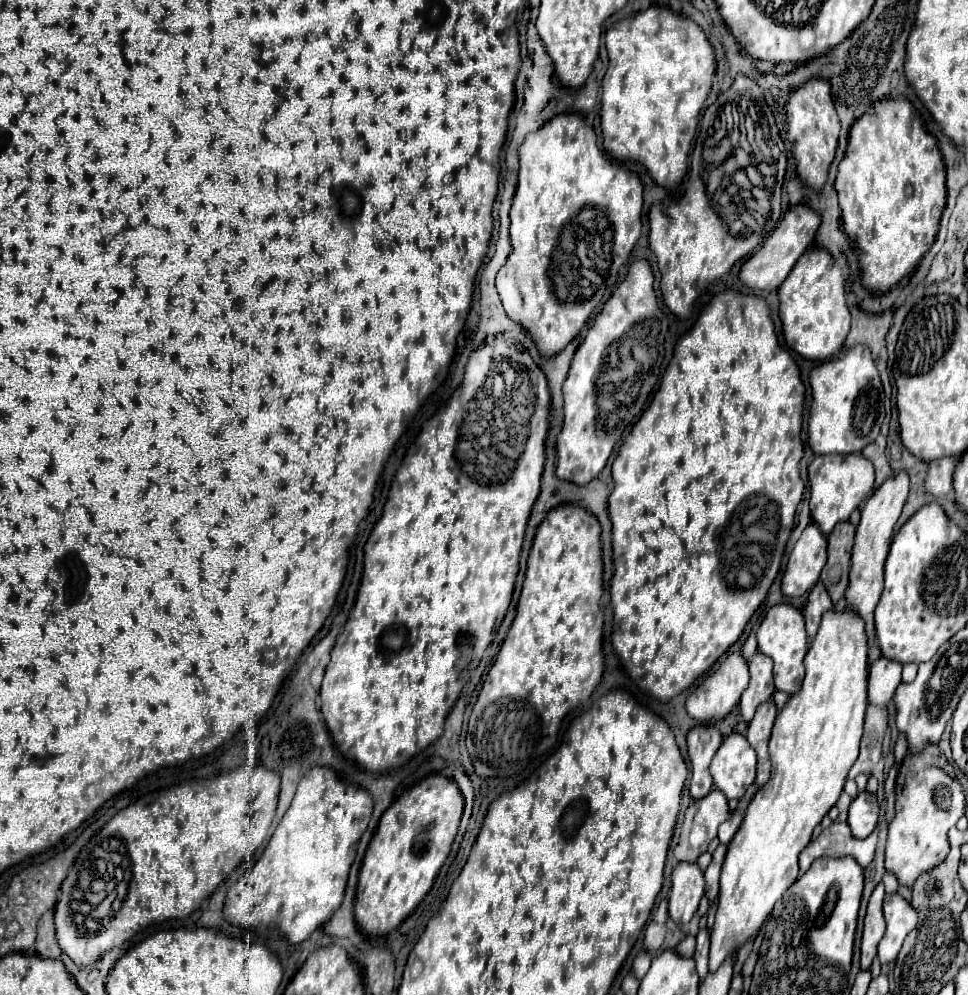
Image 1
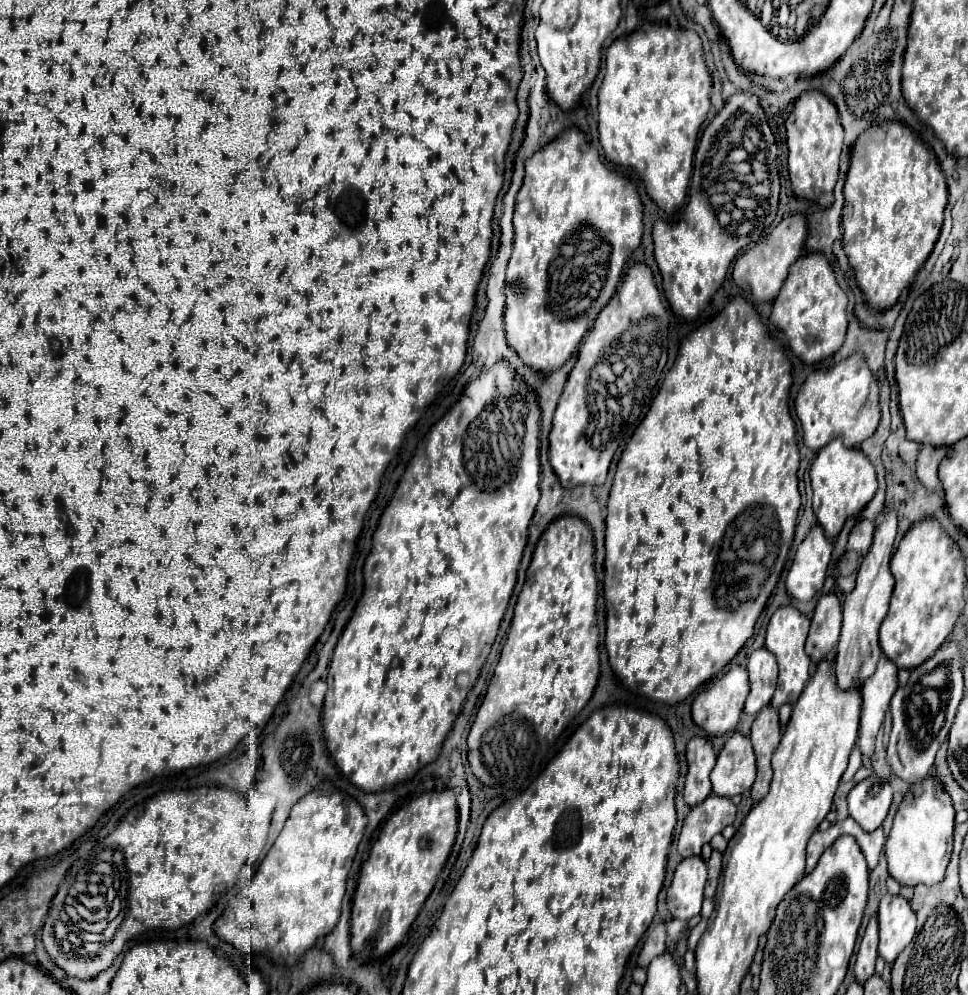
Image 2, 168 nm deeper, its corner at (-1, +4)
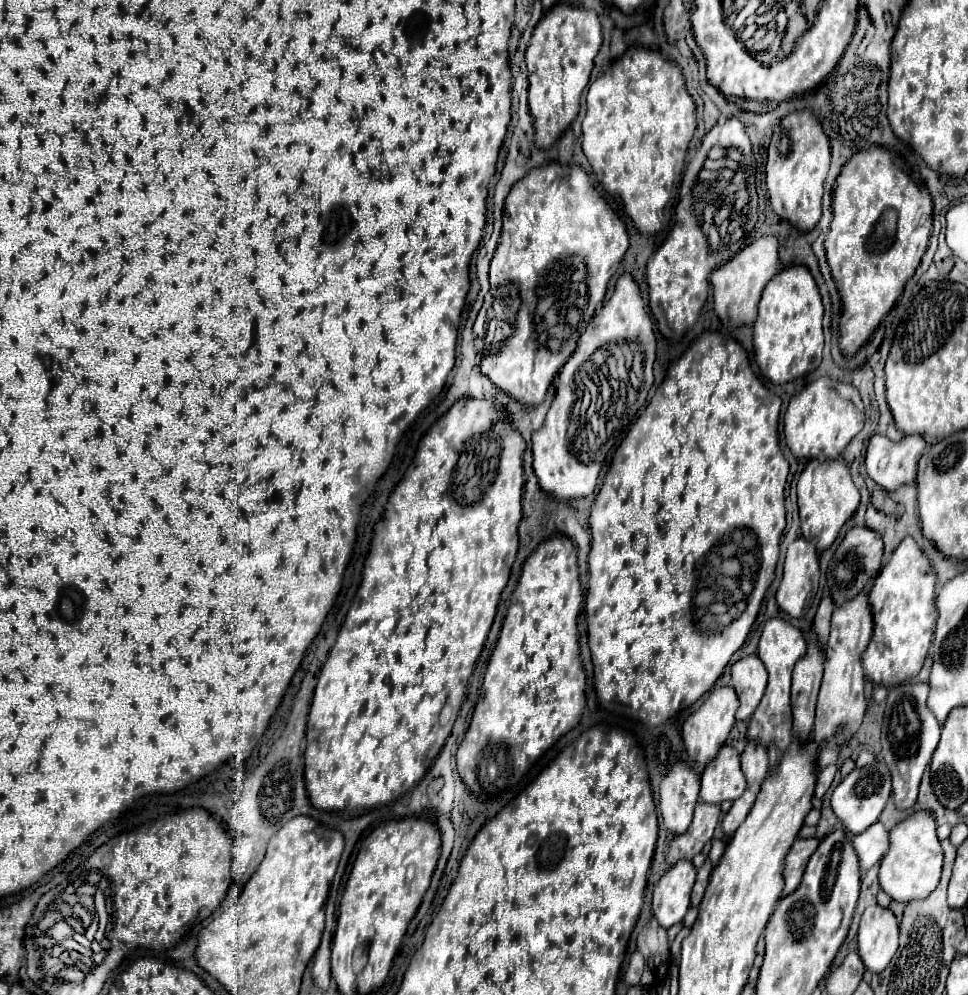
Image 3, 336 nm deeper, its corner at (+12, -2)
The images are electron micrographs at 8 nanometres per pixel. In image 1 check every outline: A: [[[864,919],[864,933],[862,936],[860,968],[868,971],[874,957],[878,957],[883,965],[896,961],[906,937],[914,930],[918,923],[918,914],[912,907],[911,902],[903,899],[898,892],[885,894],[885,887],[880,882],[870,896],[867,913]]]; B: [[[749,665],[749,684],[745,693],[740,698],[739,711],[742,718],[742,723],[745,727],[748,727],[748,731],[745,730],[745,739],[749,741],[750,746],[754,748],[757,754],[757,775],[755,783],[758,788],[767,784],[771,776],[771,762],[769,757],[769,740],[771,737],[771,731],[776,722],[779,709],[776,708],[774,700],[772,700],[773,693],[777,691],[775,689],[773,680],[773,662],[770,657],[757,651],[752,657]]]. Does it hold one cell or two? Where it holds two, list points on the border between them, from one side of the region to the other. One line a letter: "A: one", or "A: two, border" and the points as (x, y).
A: two, border (885, 894), (882, 900), (882, 916), (885, 926), (876, 947), (877, 955)
B: two, border (771, 699), (766, 699), (756, 709), (753, 717), (745, 724)

